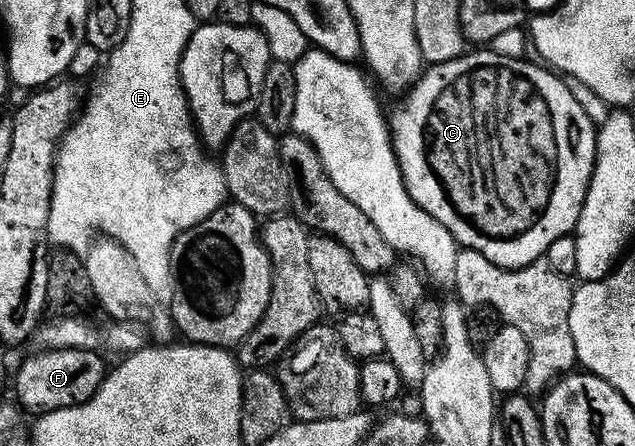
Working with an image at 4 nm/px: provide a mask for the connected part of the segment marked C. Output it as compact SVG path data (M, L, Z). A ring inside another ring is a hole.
M471 49L464 54L458 55L455 59L450 59L444 63L432 63L422 72L422 74L420 74L419 78L411 84L409 90L404 94L408 95L404 97L403 104L401 104L392 115L391 112L389 115L391 147L395 151L395 159L398 161L399 168L401 169L403 184L405 185L405 189L409 193L409 197L412 201L421 209L425 209L425 213L429 213L429 217L441 221L441 225L445 225L445 229L449 229L449 233L453 238L455 238L455 242L460 248L468 247L469 249L473 249L477 253L489 257L489 261L493 261L493 265L497 265L498 267L510 267L512 269L517 267L527 267L530 263L542 260L547 254L549 245L553 245L553 241L557 241L557 237L569 235L574 232L575 222L579 220L579 214L581 213L583 202L585 201L587 186L589 185L591 174L595 168L595 133L597 127L594 123L591 123L589 117L586 116L584 109L581 109L581 105L577 103L576 98L573 97L573 93L570 92L568 84L564 82L564 80L560 78L554 70L548 69L546 66L540 65L538 62L535 62L535 64L526 63L526 61L526 58L522 57L520 59L514 59L512 56L503 56L501 53L497 53L490 49Z

